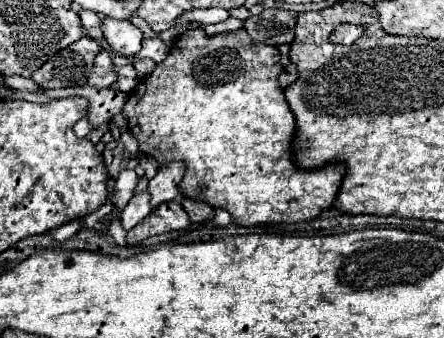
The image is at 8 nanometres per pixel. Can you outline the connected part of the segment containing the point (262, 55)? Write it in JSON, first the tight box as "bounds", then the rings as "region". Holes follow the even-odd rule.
{"bounds":[123,28,343,226],"region":[[[195,28],[195,30],[187,30],[183,36],[181,36],[181,50],[177,46],[171,48],[169,56],[165,58],[165,62],[157,64],[157,68],[153,70],[153,74],[149,74],[127,98],[125,106],[123,106],[123,114],[129,122],[129,130],[133,132],[133,136],[139,140],[139,150],[151,158],[155,158],[159,164],[167,164],[167,162],[173,162],[173,160],[181,160],[185,162],[185,178],[181,182],[181,194],[187,194],[191,198],[203,198],[205,202],[209,202],[213,208],[223,208],[227,210],[235,220],[237,224],[241,226],[255,226],[255,224],[281,224],[281,222],[307,222],[307,220],[315,220],[323,210],[329,210],[333,208],[335,200],[337,200],[337,194],[339,194],[339,186],[341,186],[341,180],[343,180],[343,164],[339,162],[327,162],[325,166],[321,168],[315,168],[315,170],[301,170],[293,158],[291,158],[291,138],[295,138],[295,132],[297,132],[297,126],[295,126],[295,116],[285,100],[285,94],[283,94],[283,88],[279,86],[279,74],[283,72],[283,66],[279,64],[281,60],[281,54],[279,54],[279,48],[271,46],[271,44],[263,44],[263,42],[253,42],[251,36],[247,34],[245,28],[241,30],[235,30],[235,32],[223,32],[223,34],[215,34],[215,36],[207,36],[203,28]],[[211,172],[211,182],[209,186],[203,190],[199,186],[199,180]]]}

